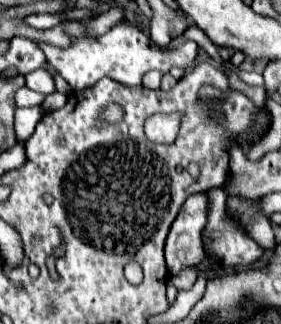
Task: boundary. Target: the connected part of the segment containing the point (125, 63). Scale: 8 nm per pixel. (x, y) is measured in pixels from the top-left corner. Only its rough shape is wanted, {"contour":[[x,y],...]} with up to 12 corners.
{"contour":[[116,24],[72,46],[36,44],[72,90],[104,76],[140,86],[148,70],[188,68],[196,42],[162,50],[138,26]]}

